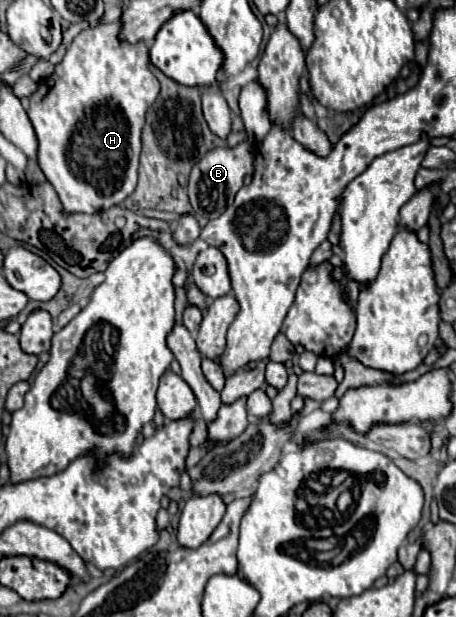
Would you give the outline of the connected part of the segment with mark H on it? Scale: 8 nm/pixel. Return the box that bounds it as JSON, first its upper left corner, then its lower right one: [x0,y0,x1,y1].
[29,21,159,213]

